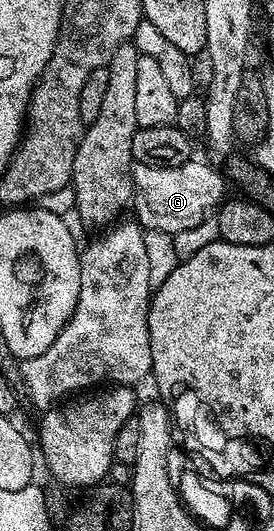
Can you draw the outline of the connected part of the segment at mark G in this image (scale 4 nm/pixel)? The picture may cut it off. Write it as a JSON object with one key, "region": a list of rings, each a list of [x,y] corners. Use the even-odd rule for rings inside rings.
{"region":[[[198,157],[191,158],[189,163],[176,165],[172,169],[156,169],[152,165],[137,165],[134,172],[134,197],[132,211],[135,211],[137,222],[146,231],[163,231],[169,235],[179,235],[184,229],[192,229],[192,225],[200,225],[200,221],[211,218],[217,212],[224,196],[227,194],[226,183],[222,175],[214,167],[201,163]]]}

